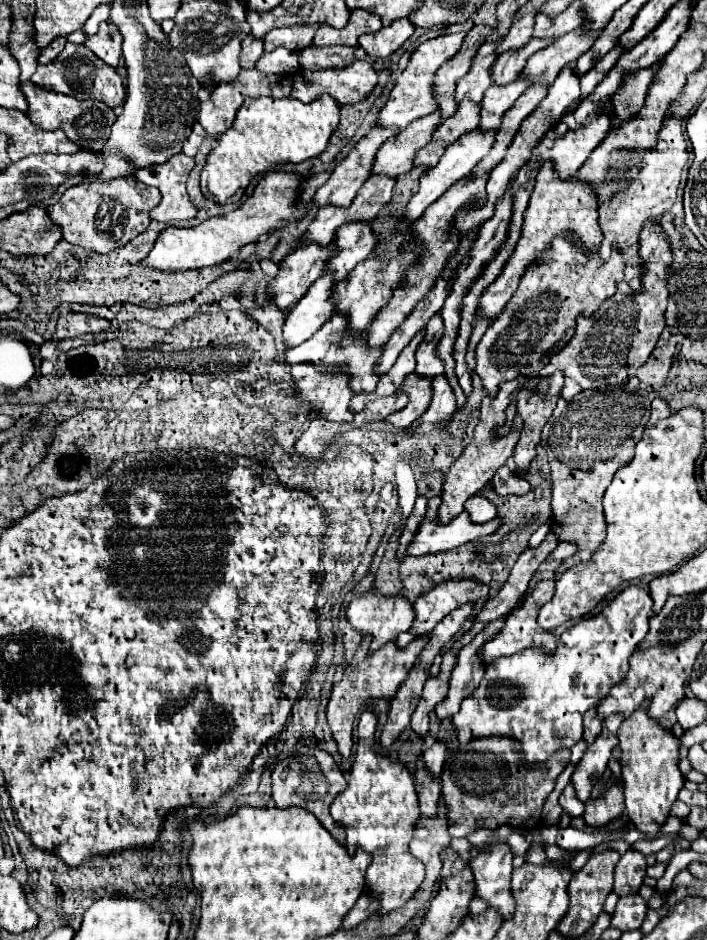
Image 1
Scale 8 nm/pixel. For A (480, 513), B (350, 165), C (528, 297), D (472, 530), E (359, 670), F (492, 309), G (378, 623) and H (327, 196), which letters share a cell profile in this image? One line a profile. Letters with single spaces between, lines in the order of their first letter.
A
B H
C
D
E
F
G

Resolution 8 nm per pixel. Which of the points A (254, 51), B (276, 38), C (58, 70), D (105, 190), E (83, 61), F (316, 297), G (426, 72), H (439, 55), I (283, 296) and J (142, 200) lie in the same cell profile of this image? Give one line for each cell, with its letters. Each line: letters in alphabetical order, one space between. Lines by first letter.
A
B
C E
D J
F
G H
I

